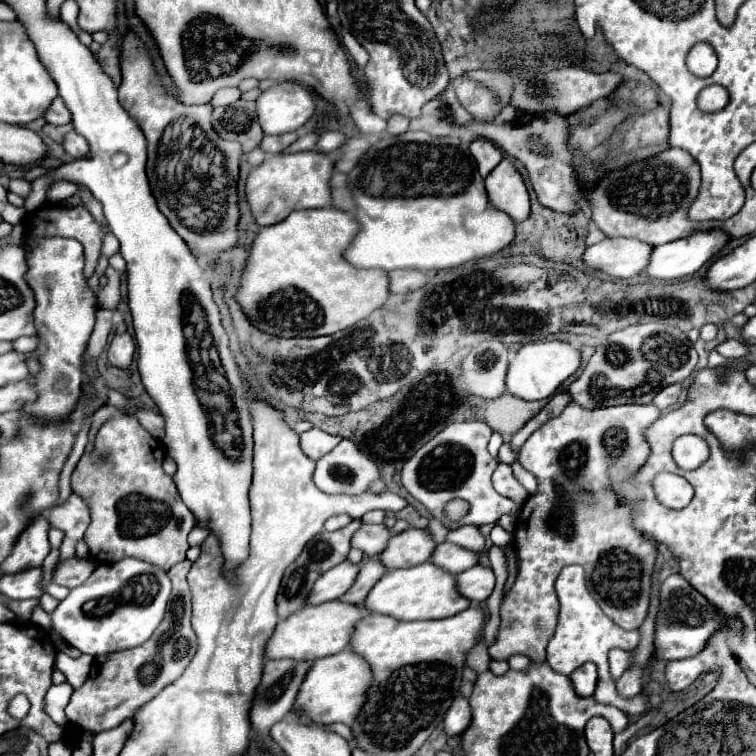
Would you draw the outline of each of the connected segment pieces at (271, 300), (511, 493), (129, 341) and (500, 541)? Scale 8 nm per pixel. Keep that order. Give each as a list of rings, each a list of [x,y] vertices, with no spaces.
[[[334,207],[292,211],[284,221],[270,227],[262,227],[256,239],[252,241],[234,295],[248,321],[256,329],[278,337],[320,337],[342,331],[382,307],[390,295],[386,273],[382,269],[356,269],[342,257],[342,251],[350,245],[356,233],[358,225],[354,217]]]
[[[498,463],[496,471],[494,471],[494,475],[492,475],[492,485],[494,485],[494,489],[496,489],[500,495],[512,499],[512,501],[518,503],[518,505],[522,505],[522,503],[528,499],[528,493],[526,493],[524,487],[514,479],[512,469],[510,469],[510,465],[506,465],[506,463]]]
[[[128,333],[114,335],[114,339],[108,347],[108,361],[118,369],[130,369],[132,359],[134,359],[134,351],[136,351],[134,339]]]
[[[496,523],[496,525],[494,525],[494,529],[492,529],[492,533],[490,533],[490,539],[492,539],[492,543],[494,543],[494,545],[506,547],[506,545],[510,545],[510,543],[514,541],[514,535],[512,535],[512,533],[508,533],[504,527],[500,527],[500,525]]]

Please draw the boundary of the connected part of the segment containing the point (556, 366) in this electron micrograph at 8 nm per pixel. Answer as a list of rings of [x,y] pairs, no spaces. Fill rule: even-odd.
[[[538,341],[520,347],[520,351],[510,359],[506,373],[506,391],[514,397],[534,401],[548,399],[554,391],[580,367],[580,353],[562,341]]]

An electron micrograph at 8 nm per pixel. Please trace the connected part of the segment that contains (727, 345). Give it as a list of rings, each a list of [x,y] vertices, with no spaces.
[[[728,339],[720,345],[716,345],[716,351],[728,359],[740,359],[748,353],[748,345],[742,341],[736,341],[736,339]]]

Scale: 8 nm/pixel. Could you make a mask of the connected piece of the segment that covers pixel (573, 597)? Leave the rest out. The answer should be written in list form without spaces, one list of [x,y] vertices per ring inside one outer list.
[[[570,565],[570,567],[564,567],[560,571],[560,577],[556,579],[556,595],[558,595],[560,603],[558,629],[556,629],[556,635],[548,643],[546,661],[562,675],[570,675],[578,667],[582,667],[586,661],[596,663],[598,683],[593,695],[596,701],[616,705],[618,709],[622,709],[630,715],[640,715],[644,711],[644,695],[636,695],[632,699],[618,697],[616,682],[612,681],[612,677],[610,677],[608,663],[608,651],[610,649],[620,647],[620,649],[631,651],[637,647],[639,642],[638,631],[625,631],[612,623],[612,620],[603,613],[600,605],[594,599],[593,593],[588,591],[584,569],[580,569],[578,565]]]

